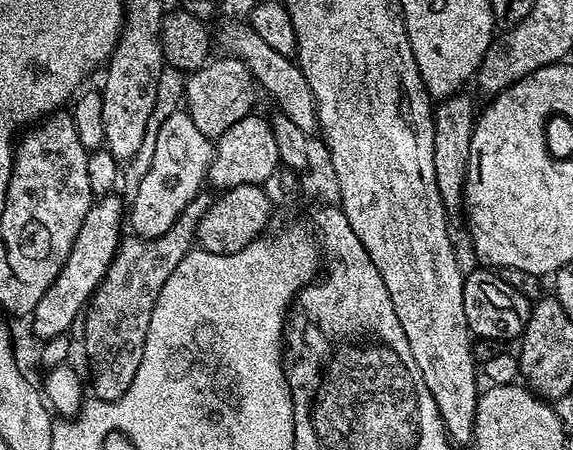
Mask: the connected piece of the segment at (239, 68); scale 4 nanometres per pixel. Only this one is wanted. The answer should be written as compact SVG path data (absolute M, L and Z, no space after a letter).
M223 54L220 60L212 59L196 72L186 77L185 111L193 118L193 123L201 134L218 138L241 118L252 115L257 85L251 71L230 54Z

